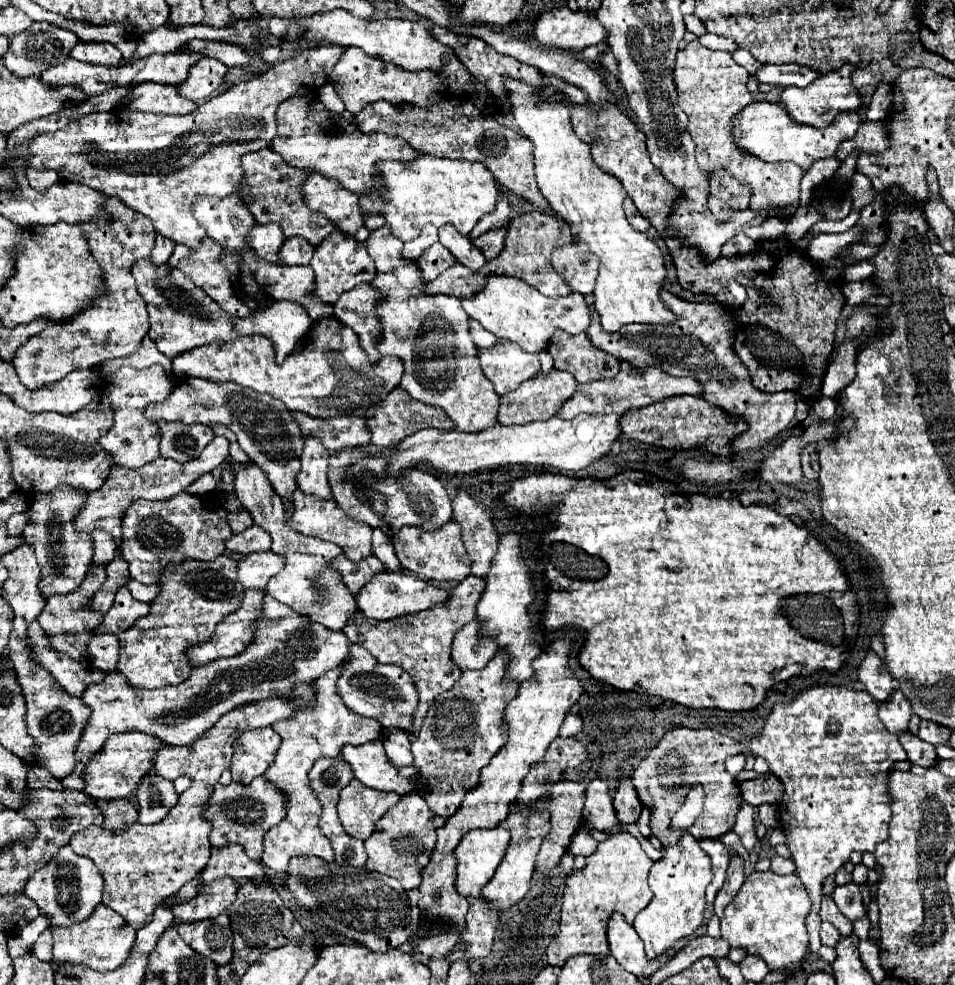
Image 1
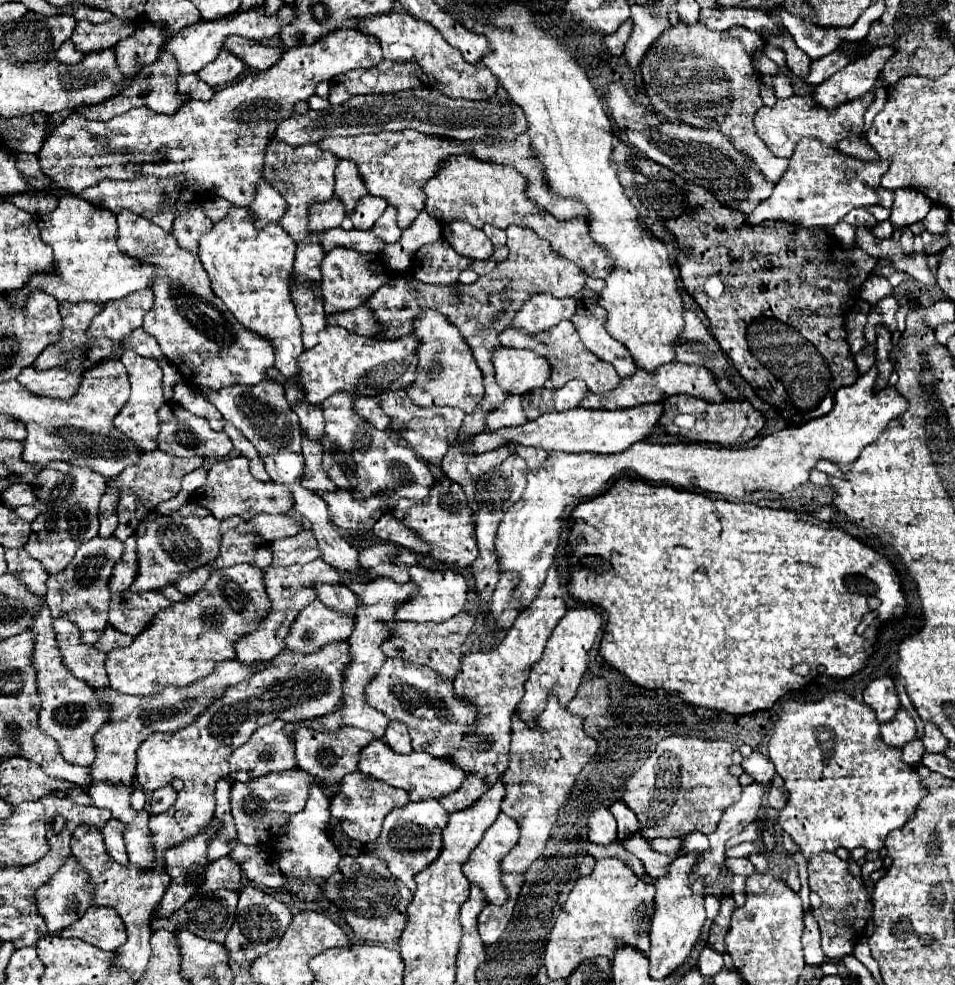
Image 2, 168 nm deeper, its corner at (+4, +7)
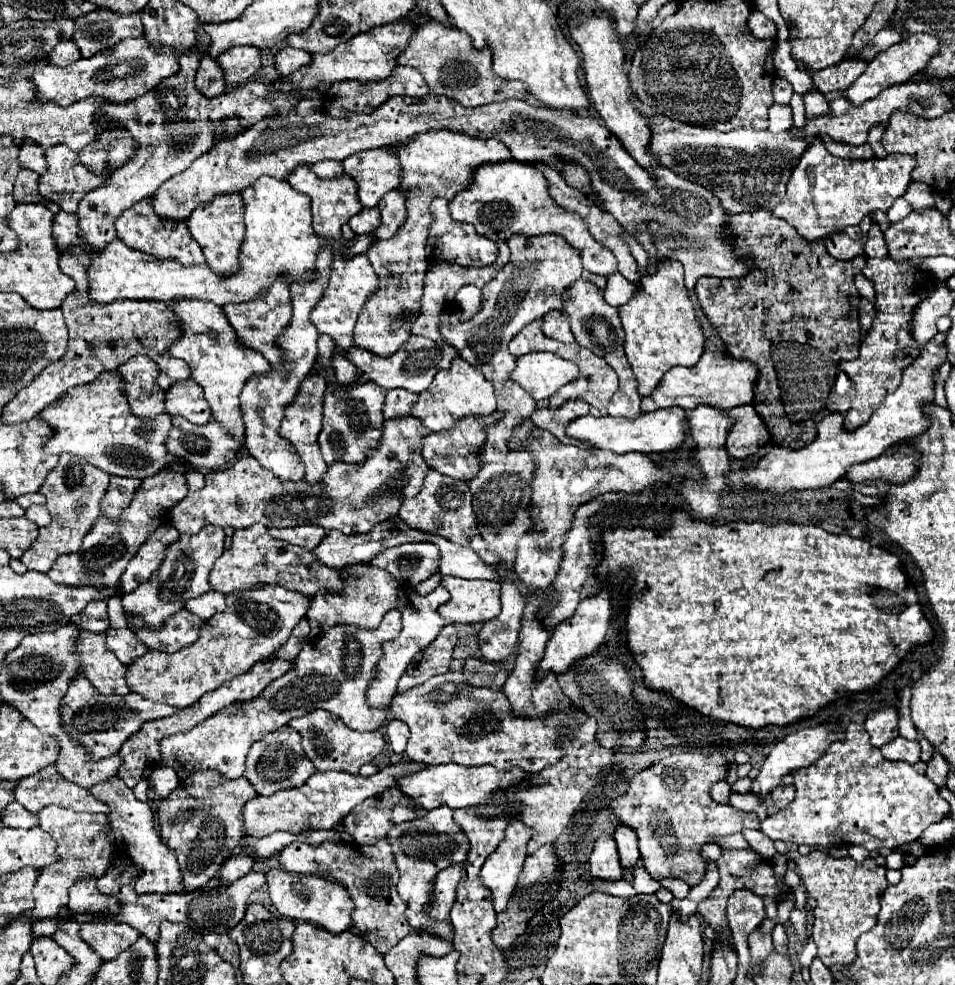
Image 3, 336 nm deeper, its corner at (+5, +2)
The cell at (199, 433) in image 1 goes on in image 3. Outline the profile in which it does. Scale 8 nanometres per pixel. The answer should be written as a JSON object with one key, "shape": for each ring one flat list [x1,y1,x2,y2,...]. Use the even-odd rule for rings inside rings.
{"shape":[[173,416,173,428,169,432,169,442,167,442,167,450,171,454,177,454,179,458,185,458,193,468,197,470,219,470,223,466,227,466,237,452,243,448,241,442,237,442,219,422,209,420,203,426,197,426,189,420,185,420,183,416]]}

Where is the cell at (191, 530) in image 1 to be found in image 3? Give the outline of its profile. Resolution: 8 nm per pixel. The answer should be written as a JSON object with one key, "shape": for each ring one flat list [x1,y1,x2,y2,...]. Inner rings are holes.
{"shape":[[205,526,199,530,199,534,181,536,179,542,169,546,167,558,157,570,157,574,153,574,149,582,123,596,125,618,131,620,133,616,141,616,145,620,145,626,149,626,151,630,159,630,169,616,185,608,187,600,199,598,201,594,209,592,209,574,213,570,215,560,223,554,223,540,225,532,219,526]]}

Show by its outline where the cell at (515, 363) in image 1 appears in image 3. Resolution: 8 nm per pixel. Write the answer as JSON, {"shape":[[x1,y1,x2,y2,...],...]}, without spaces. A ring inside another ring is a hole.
{"shape":[[549,352,525,354,517,358,517,368,513,370,513,380,523,386,535,400,551,398,561,386,575,382,579,378,579,368]]}

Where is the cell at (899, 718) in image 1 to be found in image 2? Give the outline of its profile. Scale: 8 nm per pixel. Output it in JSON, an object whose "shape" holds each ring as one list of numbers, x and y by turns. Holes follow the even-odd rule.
{"shape":[[900,707,892,721,880,725,880,735,886,741,886,745,902,747,906,741,910,741,916,735,914,719,910,717,910,713,904,707]]}

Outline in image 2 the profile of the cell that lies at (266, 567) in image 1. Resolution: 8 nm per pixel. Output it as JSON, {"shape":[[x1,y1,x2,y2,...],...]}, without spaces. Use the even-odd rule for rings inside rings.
{"shape":[[304,529,296,537,284,537,284,539,272,541,270,551,274,555,272,567,290,567,296,563,308,563,314,557,322,555,322,553,318,553,314,535,308,529]]}

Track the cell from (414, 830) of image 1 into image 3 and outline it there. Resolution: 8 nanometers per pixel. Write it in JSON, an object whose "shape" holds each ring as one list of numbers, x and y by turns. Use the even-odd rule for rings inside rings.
{"shape":[[439,806,437,810,427,812,423,818,403,822,401,826,393,826,387,840,393,846,397,868,399,868,399,874,401,874,399,884,397,884,397,892,403,898,403,902,407,904,405,916,407,916,409,924,415,930,427,930,429,934,437,934,443,940,451,940,453,934,455,934,453,924,449,920,441,922,441,920,429,918,425,914,425,908,433,900,431,894,433,894,435,876,443,868,449,868,453,864,461,864,461,862,467,860,469,838,465,836,461,826,453,820,453,810,445,808,445,806]]}

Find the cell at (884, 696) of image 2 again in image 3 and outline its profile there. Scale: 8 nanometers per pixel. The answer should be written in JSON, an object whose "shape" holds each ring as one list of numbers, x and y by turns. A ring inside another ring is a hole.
{"shape":[[887,706,887,708,881,708,873,714,869,714,865,720,865,730,871,736,871,744,875,748,881,748,883,744,897,738,899,736,897,722,899,722,899,714,893,706]]}

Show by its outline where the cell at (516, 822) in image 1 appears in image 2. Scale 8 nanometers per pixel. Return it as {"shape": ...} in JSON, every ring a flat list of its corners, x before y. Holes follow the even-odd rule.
{"shape":[[556,697,548,699,544,713,538,717,538,727,534,729,522,725,514,713,510,765,502,775,506,785,502,811,518,823,520,841,500,861,502,873,526,873,528,867,542,855,558,809,564,805,582,767,596,753,596,747,596,741,582,731,582,717,570,715,558,705]]}

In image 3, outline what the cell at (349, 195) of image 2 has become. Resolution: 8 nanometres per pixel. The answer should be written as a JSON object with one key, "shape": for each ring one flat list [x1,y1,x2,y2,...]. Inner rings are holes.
{"shape":[[393,146,357,152,342,161,345,174,359,184,359,200,365,208,377,202,401,184,401,162]]}

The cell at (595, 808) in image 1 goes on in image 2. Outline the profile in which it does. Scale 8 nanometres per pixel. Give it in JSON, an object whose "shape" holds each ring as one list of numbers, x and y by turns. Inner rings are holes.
{"shape":[[606,807,594,809,592,815,588,815,586,827,588,827,588,839,598,845,608,845,616,839,616,821]]}

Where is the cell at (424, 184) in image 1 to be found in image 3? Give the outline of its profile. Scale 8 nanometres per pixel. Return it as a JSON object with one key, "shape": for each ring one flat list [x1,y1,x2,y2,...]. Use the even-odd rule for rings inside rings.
{"shape":[[517,160,479,166,473,186,463,192,463,200,465,206,471,206,471,220,479,220,479,226,475,226,477,232,489,240,507,240,513,234,561,234,571,246,581,250,585,270,601,276,617,272,613,252,589,234,589,228,579,214,567,212,555,204,547,190,547,178,533,166,525,166]]}

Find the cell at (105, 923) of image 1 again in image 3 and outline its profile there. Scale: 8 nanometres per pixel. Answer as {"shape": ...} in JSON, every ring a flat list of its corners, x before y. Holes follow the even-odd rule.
{"shape":[[101,918,81,924,81,938,85,942,89,942,89,946,93,946,93,950,97,950,97,954,103,960,117,958,139,936,141,936,141,932,135,928,129,928,127,924,105,922]]}

